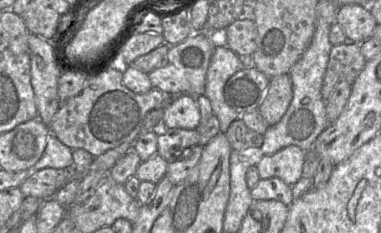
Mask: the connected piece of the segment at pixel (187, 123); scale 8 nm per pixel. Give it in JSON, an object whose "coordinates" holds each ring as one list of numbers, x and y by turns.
{"coordinates":[[191,95,172,96,172,102,164,109,163,124,166,128,195,130,200,123,197,102]]}

